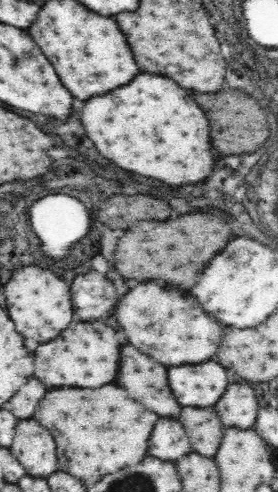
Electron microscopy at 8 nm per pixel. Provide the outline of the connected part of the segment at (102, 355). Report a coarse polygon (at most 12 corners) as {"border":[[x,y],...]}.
{"border":[[72,323],[34,353],[52,387],[102,387],[118,375],[116,331]]}

